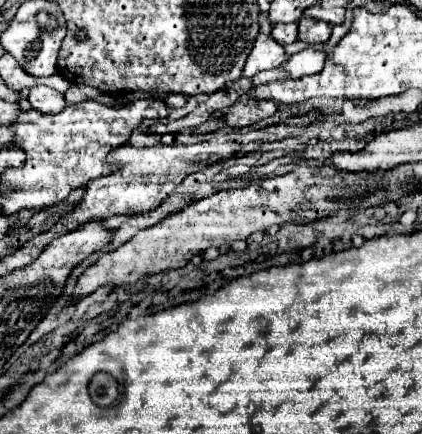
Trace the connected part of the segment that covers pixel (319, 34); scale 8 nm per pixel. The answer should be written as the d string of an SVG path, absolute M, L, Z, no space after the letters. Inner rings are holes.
M302 18L302 22L298 22L298 38L302 42L308 42L308 44L324 44L328 42L332 34L332 26L322 22L322 20L316 20L316 18Z

